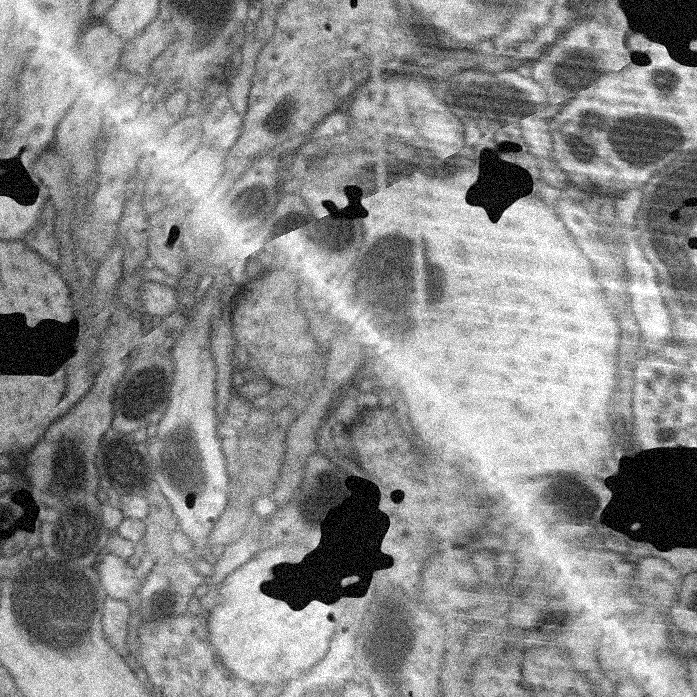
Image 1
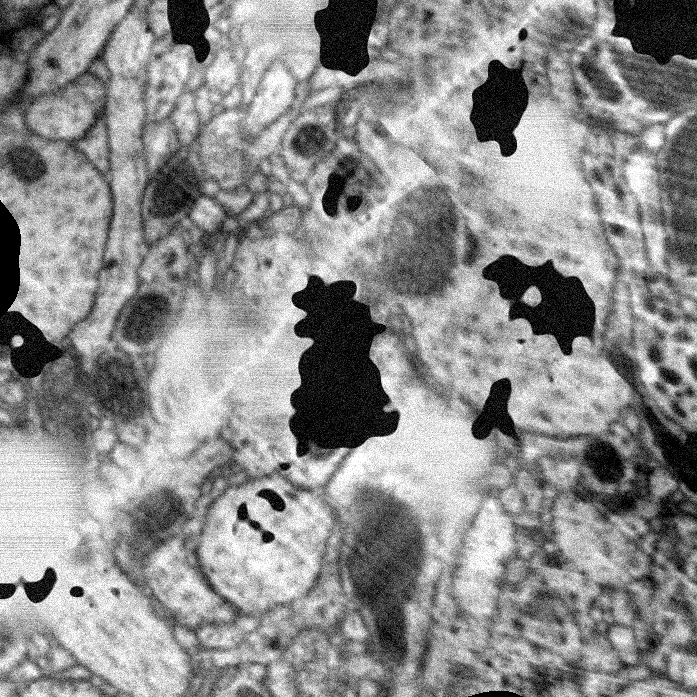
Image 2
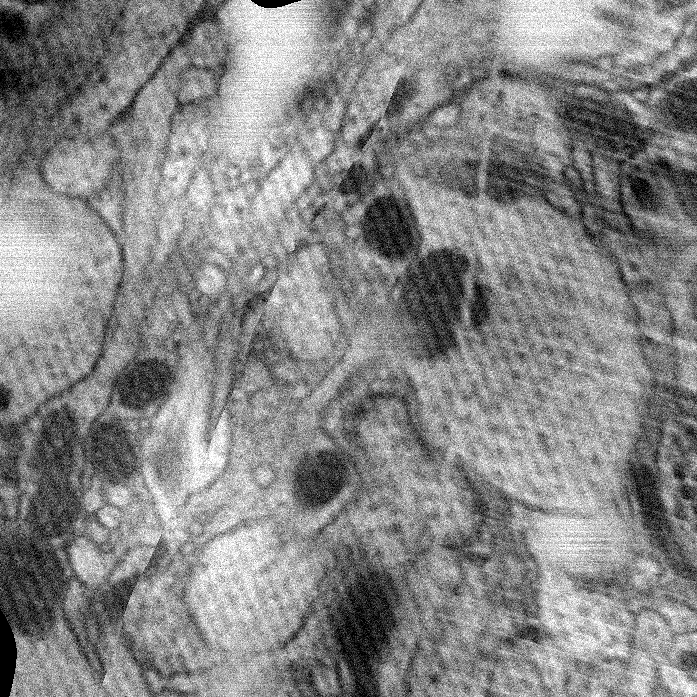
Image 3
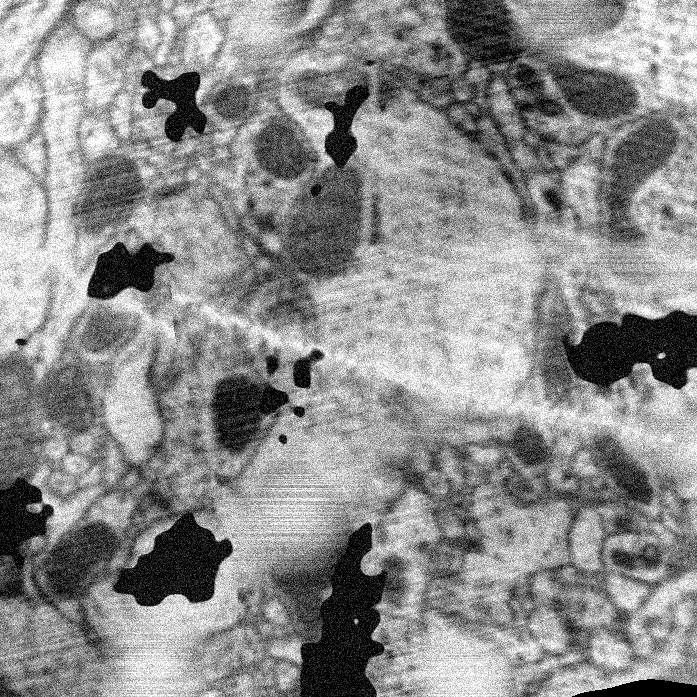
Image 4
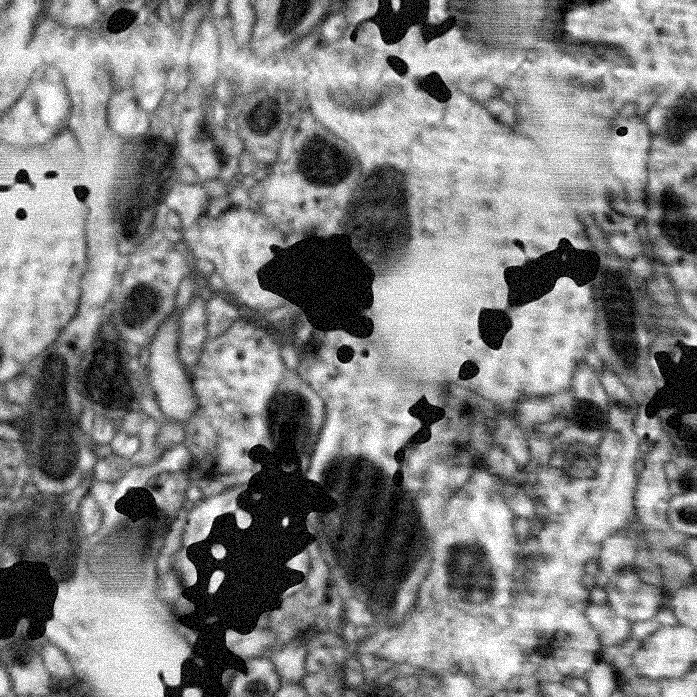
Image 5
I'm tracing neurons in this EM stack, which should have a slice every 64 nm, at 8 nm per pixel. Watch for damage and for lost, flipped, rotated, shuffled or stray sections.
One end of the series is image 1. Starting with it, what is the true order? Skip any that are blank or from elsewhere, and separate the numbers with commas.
1, 3, 2, 4, 5

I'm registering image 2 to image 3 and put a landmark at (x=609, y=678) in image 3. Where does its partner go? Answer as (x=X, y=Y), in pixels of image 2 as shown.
(x=633, y=598)

